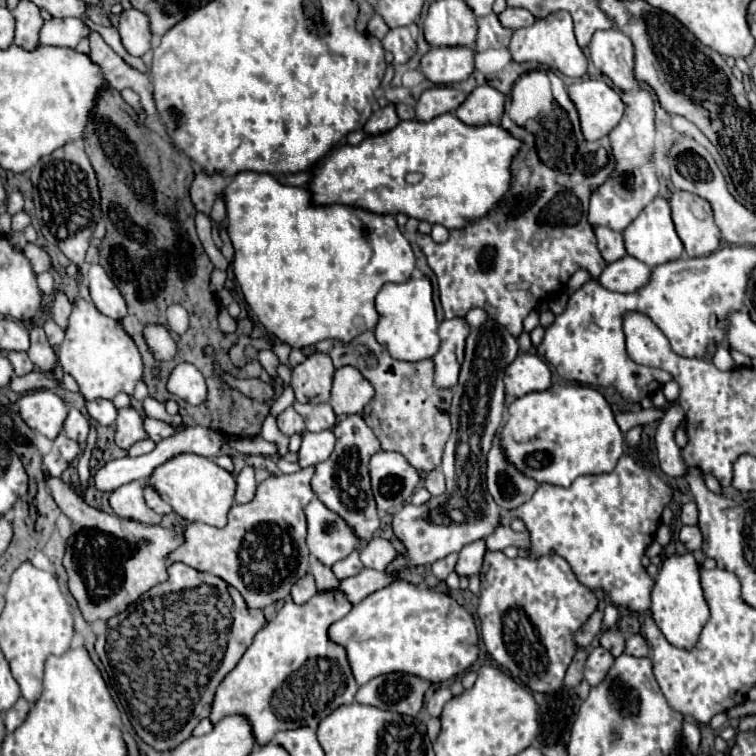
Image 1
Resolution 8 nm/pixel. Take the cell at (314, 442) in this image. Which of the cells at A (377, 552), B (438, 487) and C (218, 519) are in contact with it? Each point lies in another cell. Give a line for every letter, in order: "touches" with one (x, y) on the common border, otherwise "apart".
A: apart
B: apart
C: apart

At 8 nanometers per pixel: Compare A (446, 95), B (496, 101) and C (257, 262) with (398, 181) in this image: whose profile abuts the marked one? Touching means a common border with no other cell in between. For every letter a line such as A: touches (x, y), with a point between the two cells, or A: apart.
A: touches (434, 117)
B: touches (473, 124)
C: touches (347, 203)

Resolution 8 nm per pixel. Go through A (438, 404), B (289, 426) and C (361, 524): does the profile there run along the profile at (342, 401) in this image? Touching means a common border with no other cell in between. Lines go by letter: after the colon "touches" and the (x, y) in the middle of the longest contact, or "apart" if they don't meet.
A: touches (364, 378)
B: apart
C: touches (350, 414)

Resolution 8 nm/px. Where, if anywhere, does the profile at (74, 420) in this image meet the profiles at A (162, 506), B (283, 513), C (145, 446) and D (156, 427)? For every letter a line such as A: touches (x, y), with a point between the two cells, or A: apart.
A: apart
B: apart
C: apart
D: apart

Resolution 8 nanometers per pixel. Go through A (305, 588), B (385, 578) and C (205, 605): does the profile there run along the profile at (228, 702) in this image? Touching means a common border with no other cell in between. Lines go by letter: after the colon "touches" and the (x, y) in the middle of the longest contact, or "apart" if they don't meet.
A: touches (303, 602)
B: touches (345, 595)
C: touches (233, 668)

